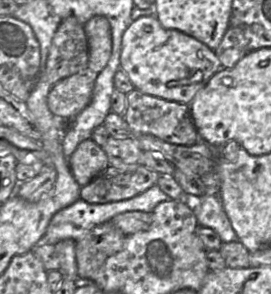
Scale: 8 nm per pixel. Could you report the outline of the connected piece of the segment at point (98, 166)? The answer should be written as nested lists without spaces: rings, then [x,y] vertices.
[[[91,139],[80,142],[69,158],[70,170],[81,187],[89,184],[109,165],[106,153]]]

